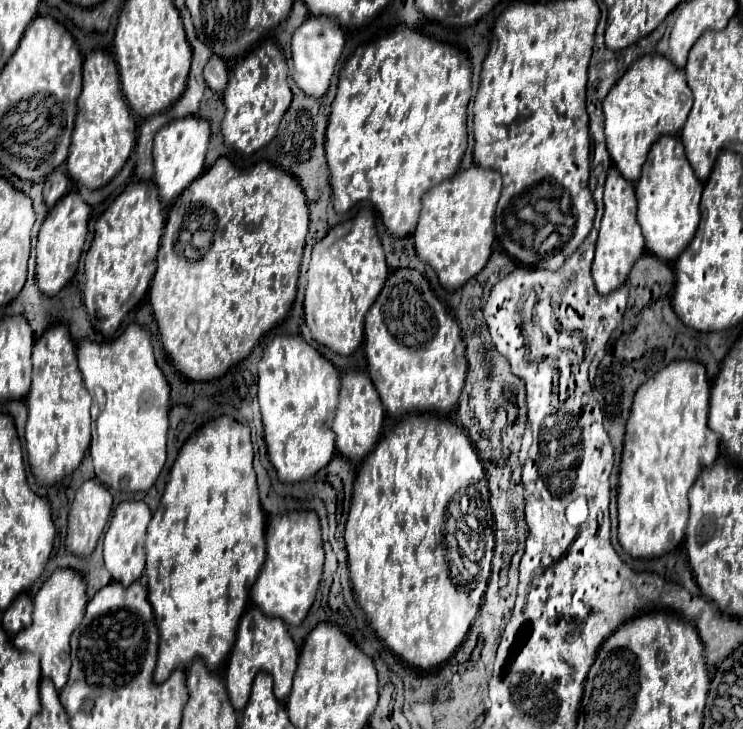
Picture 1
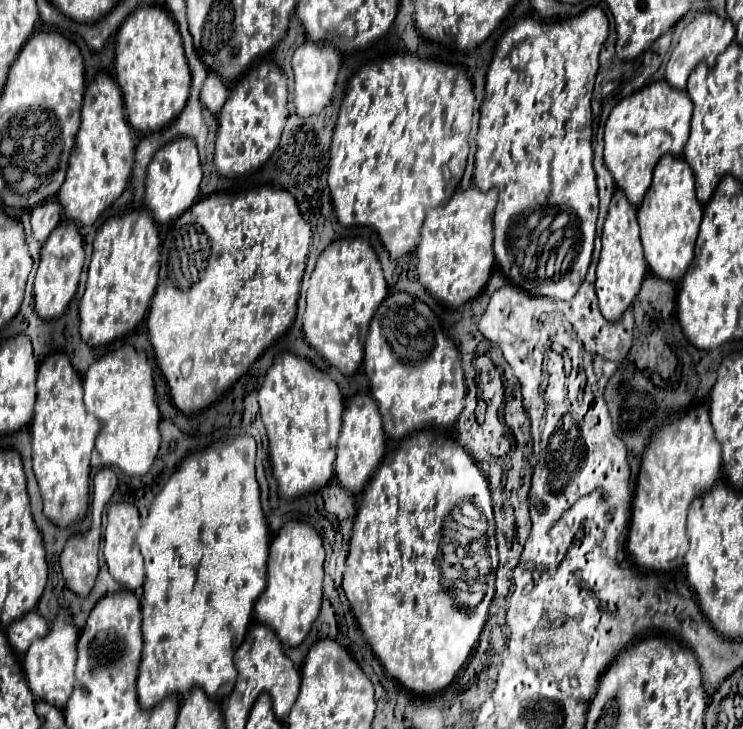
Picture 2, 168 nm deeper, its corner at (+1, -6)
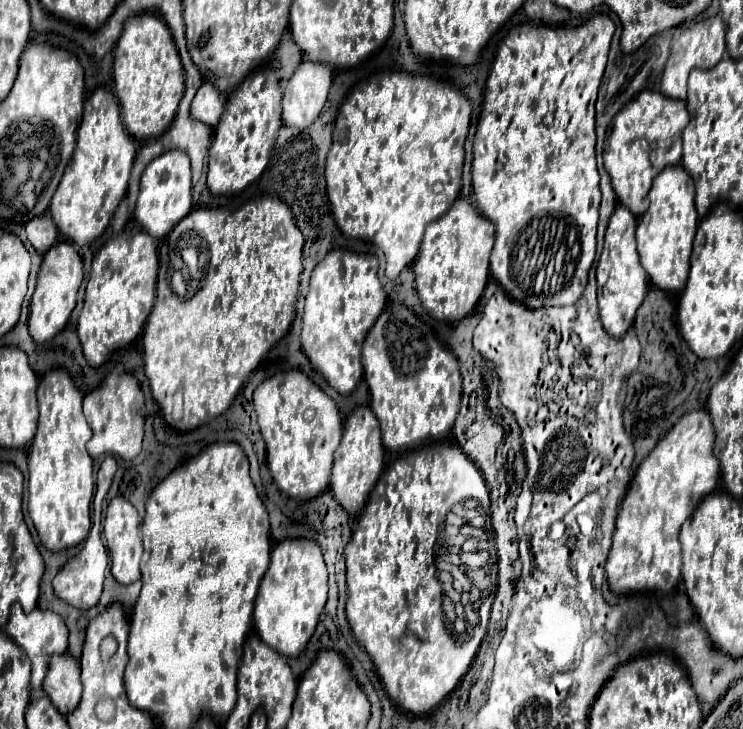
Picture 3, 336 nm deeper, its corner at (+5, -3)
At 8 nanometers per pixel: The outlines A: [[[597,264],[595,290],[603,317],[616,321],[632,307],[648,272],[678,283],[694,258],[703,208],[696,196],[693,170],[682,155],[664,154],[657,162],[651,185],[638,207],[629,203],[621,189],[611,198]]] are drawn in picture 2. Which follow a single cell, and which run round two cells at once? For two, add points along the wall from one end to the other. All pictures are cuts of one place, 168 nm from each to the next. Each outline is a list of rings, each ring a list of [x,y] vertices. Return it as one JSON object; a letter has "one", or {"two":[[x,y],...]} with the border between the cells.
{"A":{"two":[[637,207],[639,239],[643,257],[649,271]]}}

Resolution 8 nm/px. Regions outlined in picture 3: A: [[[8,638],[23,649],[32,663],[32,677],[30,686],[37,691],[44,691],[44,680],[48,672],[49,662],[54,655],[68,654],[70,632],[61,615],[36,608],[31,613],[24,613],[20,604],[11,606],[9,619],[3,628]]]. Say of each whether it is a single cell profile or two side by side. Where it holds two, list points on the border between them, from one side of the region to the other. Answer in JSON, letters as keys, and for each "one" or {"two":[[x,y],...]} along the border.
{"A":"one"}

